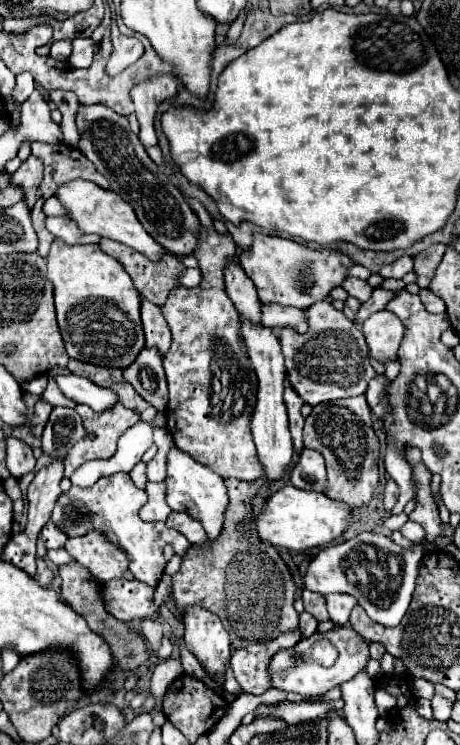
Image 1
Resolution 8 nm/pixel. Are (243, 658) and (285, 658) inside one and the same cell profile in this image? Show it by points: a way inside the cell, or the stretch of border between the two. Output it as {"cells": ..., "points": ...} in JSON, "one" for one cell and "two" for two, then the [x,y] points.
{"cells":"two","points":[[271,687],[270,676],[267,670],[270,659],[280,649],[294,647],[303,638]]}

